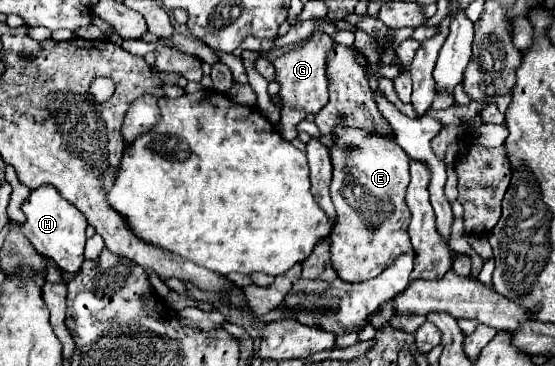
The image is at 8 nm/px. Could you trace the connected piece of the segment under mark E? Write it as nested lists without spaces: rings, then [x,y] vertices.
[[[338,128],[334,136],[336,146],[330,148],[334,166],[330,192],[336,206],[336,224],[330,234],[332,268],[344,282],[366,282],[386,270],[398,256],[410,252],[410,210],[404,200],[410,162],[394,140],[350,132],[350,128]]]

